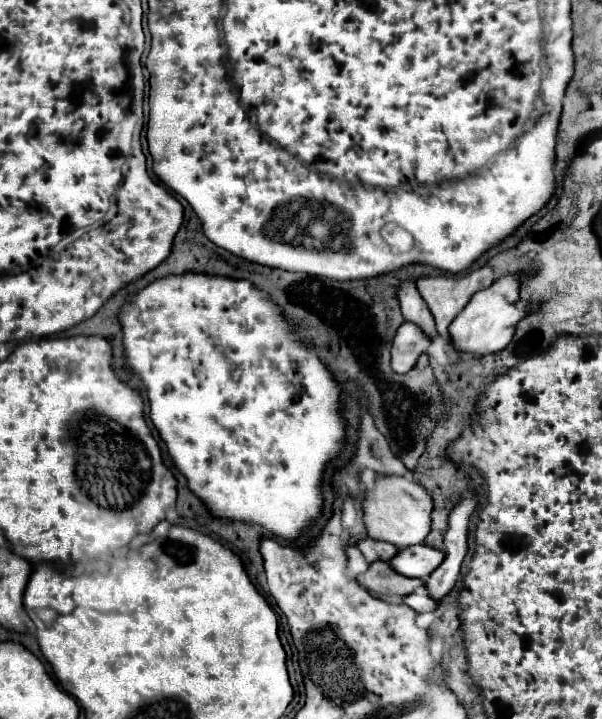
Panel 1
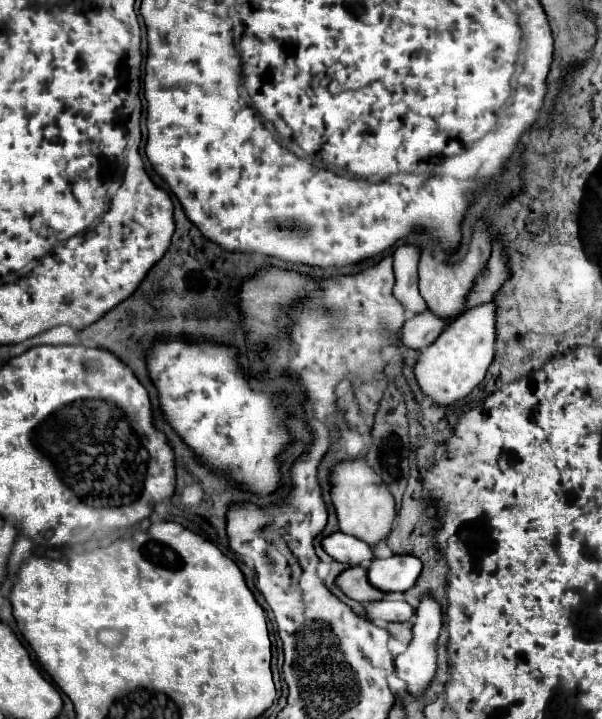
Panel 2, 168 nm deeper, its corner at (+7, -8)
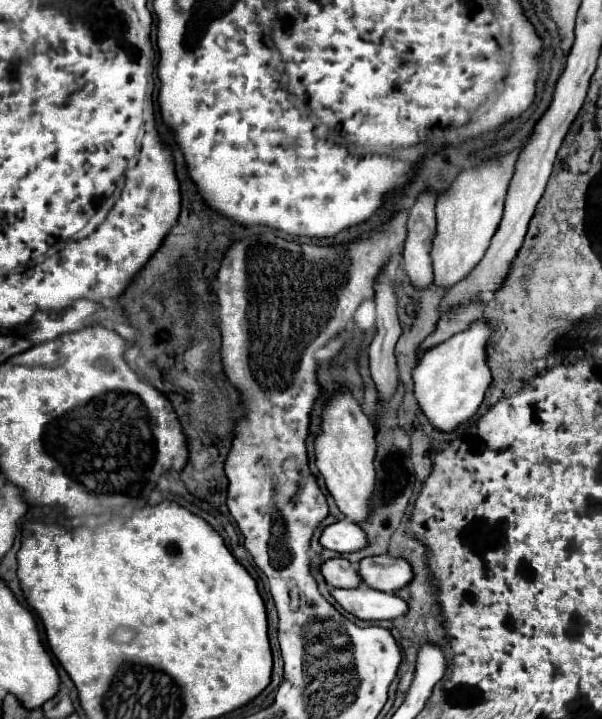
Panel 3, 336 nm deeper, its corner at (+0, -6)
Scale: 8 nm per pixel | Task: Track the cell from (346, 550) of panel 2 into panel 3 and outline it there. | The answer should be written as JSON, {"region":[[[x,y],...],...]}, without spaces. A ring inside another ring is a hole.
{"region":[[[341,520],[323,530],[321,544],[323,548],[335,550],[339,554],[347,554],[347,552],[363,550],[367,546],[367,538],[357,524],[349,520]]]}

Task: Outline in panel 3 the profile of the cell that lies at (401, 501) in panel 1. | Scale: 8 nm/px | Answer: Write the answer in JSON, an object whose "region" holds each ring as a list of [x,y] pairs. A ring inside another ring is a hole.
{"region":[[[349,390],[337,392],[323,410],[321,434],[315,440],[315,458],[337,508],[355,524],[361,524],[365,518],[369,518],[373,486],[377,480],[373,466],[375,450],[375,426],[363,414],[359,402],[351,396]]]}

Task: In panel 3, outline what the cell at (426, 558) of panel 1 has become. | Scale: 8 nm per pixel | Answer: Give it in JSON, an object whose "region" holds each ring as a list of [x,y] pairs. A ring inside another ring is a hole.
{"region":[[[371,556],[359,562],[359,574],[363,582],[381,592],[397,592],[413,580],[413,568],[405,558]]]}

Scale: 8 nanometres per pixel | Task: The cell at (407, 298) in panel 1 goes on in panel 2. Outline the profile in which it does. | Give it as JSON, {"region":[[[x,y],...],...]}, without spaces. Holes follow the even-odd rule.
{"region":[[[402,244],[394,254],[394,296],[402,302],[408,314],[422,312],[422,308],[426,308],[426,302],[418,292],[418,260],[420,250],[414,244]]]}

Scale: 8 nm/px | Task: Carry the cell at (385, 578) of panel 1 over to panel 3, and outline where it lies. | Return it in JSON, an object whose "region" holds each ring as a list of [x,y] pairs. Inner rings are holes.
{"region":[[[345,558],[327,560],[321,566],[321,574],[325,576],[327,584],[331,584],[333,588],[355,588],[357,584],[361,584],[361,576],[357,574],[357,568]]]}

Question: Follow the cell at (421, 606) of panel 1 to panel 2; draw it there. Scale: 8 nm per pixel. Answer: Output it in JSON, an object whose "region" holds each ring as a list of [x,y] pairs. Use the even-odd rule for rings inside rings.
{"region":[[[386,598],[364,604],[364,610],[366,610],[366,616],[370,620],[386,620],[386,622],[406,622],[414,614],[410,604],[386,600]]]}

